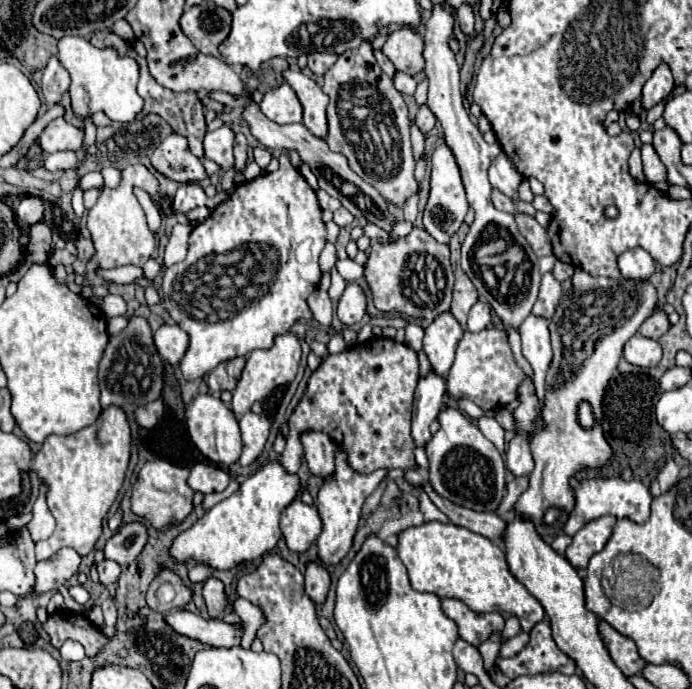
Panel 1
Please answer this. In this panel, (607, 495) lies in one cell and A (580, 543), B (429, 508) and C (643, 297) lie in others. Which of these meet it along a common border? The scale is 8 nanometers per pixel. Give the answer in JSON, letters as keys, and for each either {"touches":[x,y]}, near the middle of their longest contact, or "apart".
{"A":{"touches":[595,519]},"B":"apart","C":{"touches":[571,511]}}

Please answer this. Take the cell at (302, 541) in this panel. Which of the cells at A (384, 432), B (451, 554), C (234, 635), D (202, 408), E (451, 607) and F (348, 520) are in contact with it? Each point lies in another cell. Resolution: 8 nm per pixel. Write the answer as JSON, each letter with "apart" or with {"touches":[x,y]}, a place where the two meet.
{"A":"apart","B":"apart","C":"apart","D":"apart","E":"apart","F":{"touches":[321,523]}}

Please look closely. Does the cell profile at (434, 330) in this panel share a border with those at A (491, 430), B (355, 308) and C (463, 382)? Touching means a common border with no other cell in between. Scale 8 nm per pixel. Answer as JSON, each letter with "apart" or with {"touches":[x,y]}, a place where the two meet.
{"A":"apart","B":"apart","C":{"touches":[455,353]}}

